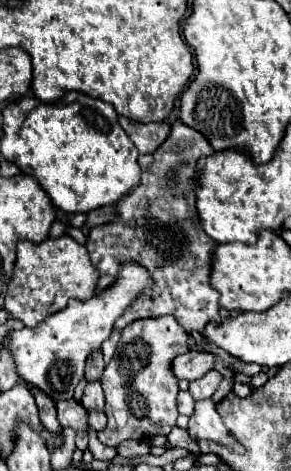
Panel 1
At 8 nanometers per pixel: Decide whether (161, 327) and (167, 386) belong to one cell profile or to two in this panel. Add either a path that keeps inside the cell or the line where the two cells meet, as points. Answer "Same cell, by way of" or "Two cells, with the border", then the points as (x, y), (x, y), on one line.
Same cell, by way of (160, 357)

